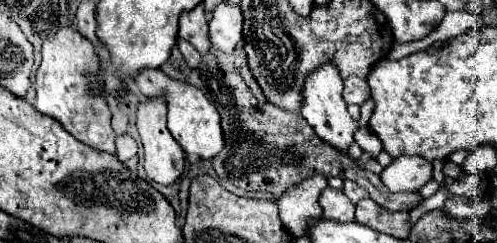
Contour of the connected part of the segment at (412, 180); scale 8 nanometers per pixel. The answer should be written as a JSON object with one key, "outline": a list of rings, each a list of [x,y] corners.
{"outline":[[[399,156],[381,174],[393,192],[413,192],[433,178],[433,164],[421,156]]]}

